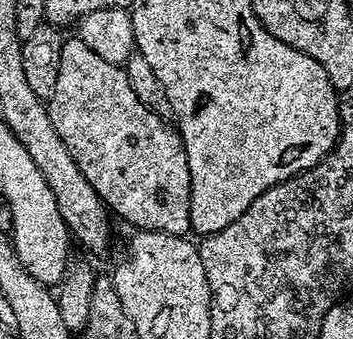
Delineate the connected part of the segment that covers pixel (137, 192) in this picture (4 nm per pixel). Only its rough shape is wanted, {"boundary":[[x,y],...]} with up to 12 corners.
{"boundary":[[61,46],[47,107],[114,217],[190,231],[180,135],[124,67]]}

